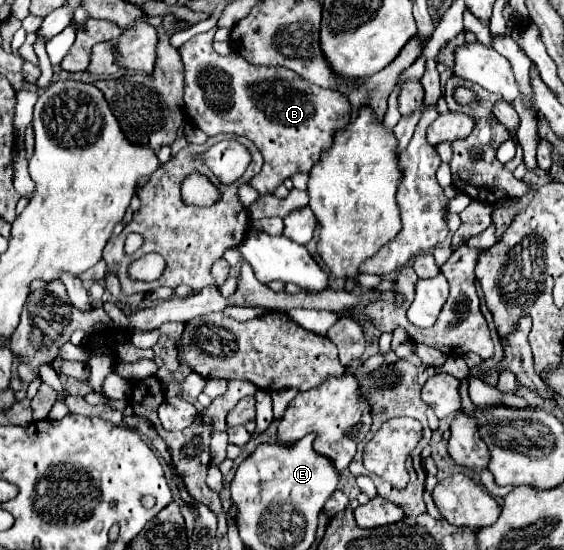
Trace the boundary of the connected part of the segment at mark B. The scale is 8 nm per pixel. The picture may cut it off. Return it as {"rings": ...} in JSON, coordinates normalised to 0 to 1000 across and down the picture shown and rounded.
{"rings":[[[381,47],[367,60],[346,64],[317,85],[328,118],[328,191],[332,213],[367,245],[410,242],[438,249],[463,275],[470,300],[445,336],[463,351],[484,351],[509,322],[548,315],[562,289],[587,267],[601,235],[622,216],[622,191],[601,165],[562,158],[534,144],[516,125],[456,122],[427,100],[392,104],[374,85]]]}

